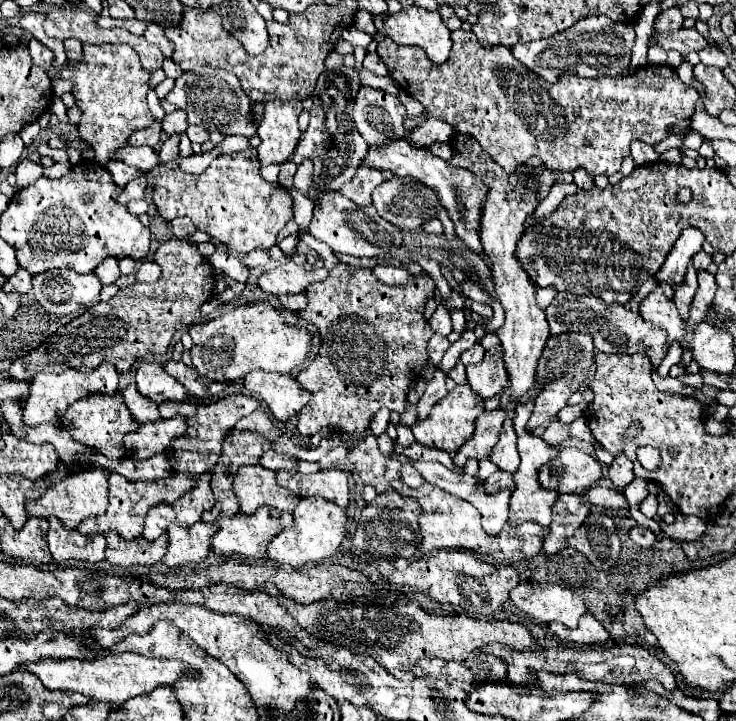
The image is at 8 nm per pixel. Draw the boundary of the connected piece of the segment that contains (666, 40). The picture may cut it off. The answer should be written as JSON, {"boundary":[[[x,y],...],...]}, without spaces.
{"boundary":[[[680,29],[676,33],[652,33],[650,43],[658,43],[662,45],[666,51],[676,49],[680,51],[684,57],[692,51],[700,51],[706,45],[710,45],[704,35],[700,35],[696,29]]]}

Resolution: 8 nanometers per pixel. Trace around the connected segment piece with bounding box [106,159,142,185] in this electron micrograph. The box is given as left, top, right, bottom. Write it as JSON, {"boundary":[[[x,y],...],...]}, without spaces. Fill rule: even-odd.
{"boundary":[[[118,159],[118,161],[110,161],[110,163],[106,165],[106,169],[110,171],[112,179],[114,179],[118,185],[126,185],[128,181],[140,177],[140,173],[142,173],[142,171],[136,169],[136,167],[128,167],[126,163],[120,163],[120,159]]]}

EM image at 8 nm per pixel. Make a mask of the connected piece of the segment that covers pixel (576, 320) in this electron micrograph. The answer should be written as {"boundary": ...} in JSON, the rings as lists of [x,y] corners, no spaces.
{"boundary":[[[558,291],[554,301],[544,309],[544,313],[546,313],[546,319],[550,323],[552,335],[570,333],[570,331],[584,331],[584,333],[592,335],[596,349],[602,353],[616,353],[616,355],[644,353],[650,359],[652,369],[658,369],[662,359],[668,353],[668,343],[666,343],[664,331],[652,327],[638,313],[630,311],[626,305],[620,305],[620,303],[608,305],[606,301],[602,301],[598,297],[572,295],[568,291]]]}

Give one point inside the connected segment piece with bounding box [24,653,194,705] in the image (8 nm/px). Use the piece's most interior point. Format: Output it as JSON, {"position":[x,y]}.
{"position":[113,679]}

